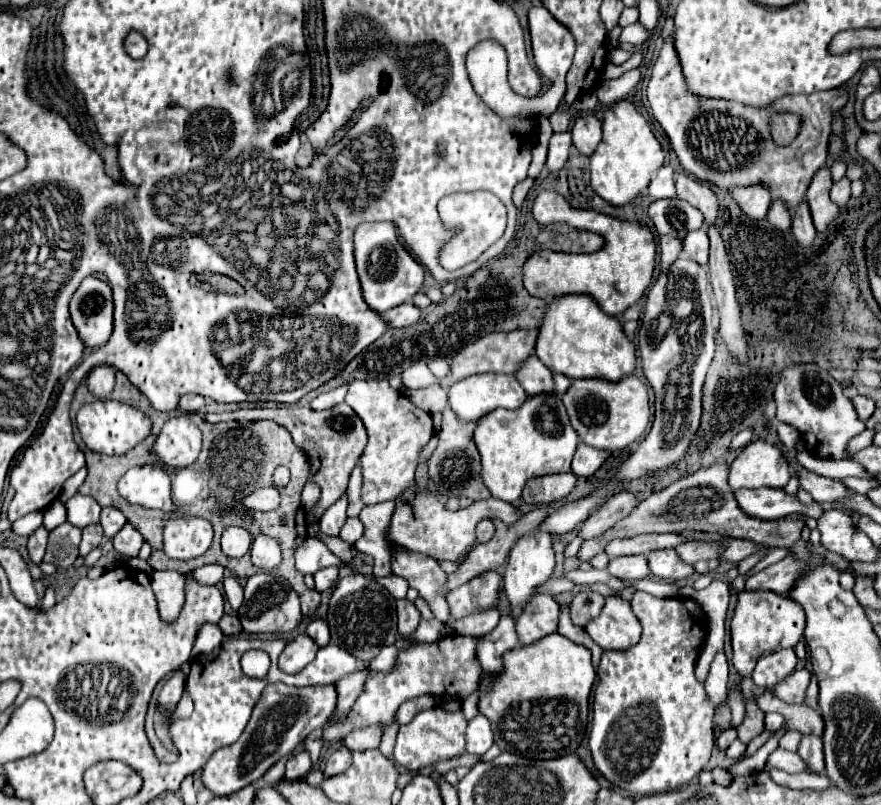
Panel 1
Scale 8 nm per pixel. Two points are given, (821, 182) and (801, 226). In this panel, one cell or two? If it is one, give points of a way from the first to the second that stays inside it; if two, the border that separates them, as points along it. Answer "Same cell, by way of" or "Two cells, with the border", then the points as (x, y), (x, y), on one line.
Two cells, with the border (805, 198), (807, 199), (812, 214), (813, 224), (814, 227), (817, 229), (817, 232)

